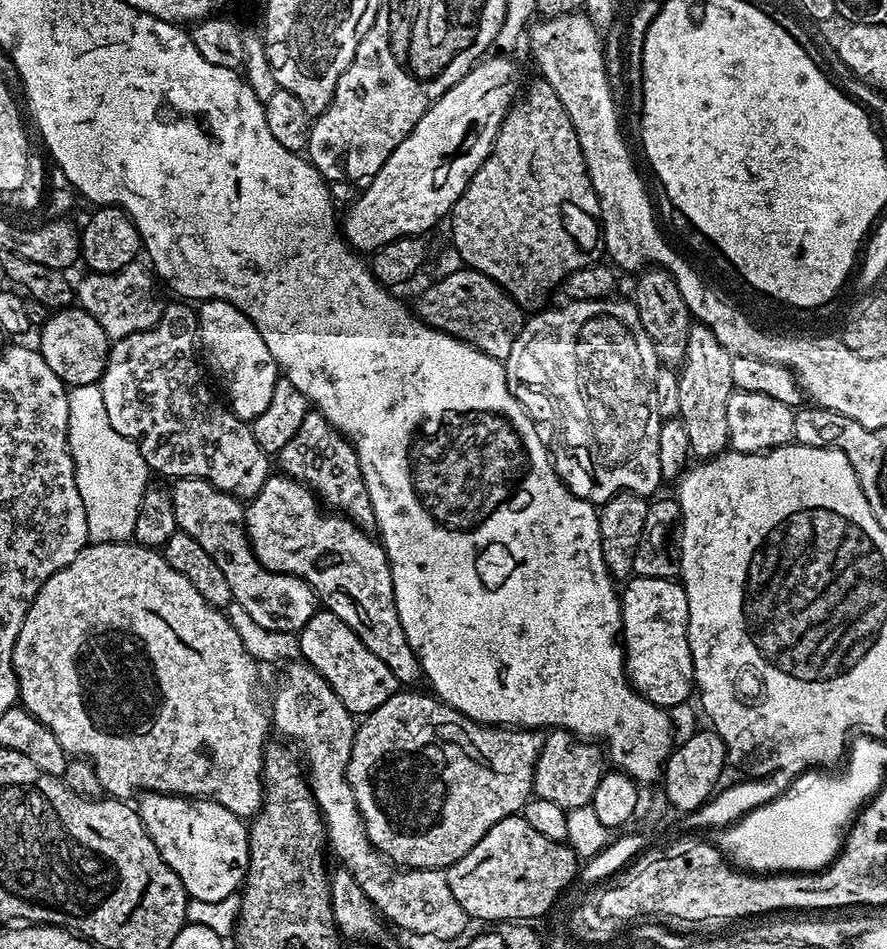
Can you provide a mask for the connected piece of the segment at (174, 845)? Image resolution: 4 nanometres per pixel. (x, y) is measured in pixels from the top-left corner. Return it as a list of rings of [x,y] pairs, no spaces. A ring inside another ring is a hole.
[[[146,792],[139,797],[138,811],[140,819],[144,822],[146,834],[152,836],[154,846],[158,846],[158,850],[162,854],[162,858],[166,862],[166,866],[170,866],[170,870],[174,870],[174,874],[178,874],[178,878],[182,882],[182,886],[188,891],[189,897],[193,900],[221,900],[227,896],[239,893],[242,888],[242,877],[248,873],[248,829],[242,826],[241,821],[233,817],[232,813],[225,812],[221,804],[213,804],[211,802],[193,802],[187,796],[167,796],[164,792]]]

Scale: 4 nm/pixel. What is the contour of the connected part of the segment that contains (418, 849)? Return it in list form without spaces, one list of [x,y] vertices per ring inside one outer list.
[[[398,690],[390,698],[386,698],[386,702],[382,702],[382,706],[378,706],[378,710],[374,710],[369,716],[363,717],[359,721],[356,737],[354,738],[354,746],[350,750],[350,762],[348,763],[348,781],[350,786],[354,790],[354,802],[358,802],[358,810],[360,811],[360,817],[362,822],[366,826],[366,834],[370,838],[370,842],[385,858],[391,863],[407,870],[410,868],[439,868],[446,870],[454,862],[458,862],[458,858],[462,858],[467,852],[474,847],[477,842],[483,838],[485,834],[498,822],[502,822],[508,816],[515,816],[523,809],[524,805],[528,803],[530,797],[533,795],[532,782],[534,780],[534,770],[536,769],[536,763],[538,762],[538,754],[540,748],[544,744],[544,736],[537,734],[532,730],[517,730],[514,728],[502,728],[499,726],[489,726],[486,724],[480,724],[476,720],[472,720],[468,716],[464,716],[458,710],[454,710],[448,704],[443,704],[440,700],[436,699],[435,695],[427,694],[423,696],[422,693],[416,692],[420,690]]]

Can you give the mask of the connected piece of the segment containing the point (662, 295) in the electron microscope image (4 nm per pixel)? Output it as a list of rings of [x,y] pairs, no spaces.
[[[659,266],[643,269],[635,280],[634,303],[642,318],[642,330],[646,330],[646,338],[650,338],[654,346],[656,359],[665,368],[679,369],[684,363],[686,344],[694,323],[686,302],[682,302],[682,290],[678,290],[678,282],[674,282],[672,275]]]

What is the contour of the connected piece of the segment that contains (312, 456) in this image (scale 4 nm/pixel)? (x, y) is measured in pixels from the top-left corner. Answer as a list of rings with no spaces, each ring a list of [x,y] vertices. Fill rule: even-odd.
[[[309,410],[298,428],[298,434],[294,434],[294,438],[290,438],[290,442],[278,453],[278,460],[279,471],[283,475],[312,489],[329,509],[347,516],[359,528],[375,529],[374,506],[370,506],[370,494],[362,478],[356,447],[322,413]]]

